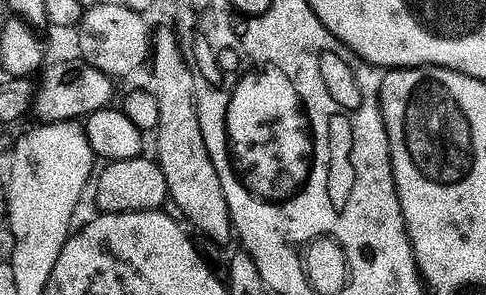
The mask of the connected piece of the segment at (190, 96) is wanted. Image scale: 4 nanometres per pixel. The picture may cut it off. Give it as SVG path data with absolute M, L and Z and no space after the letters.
M173 26L162 27L153 32L152 35L152 67L154 63L154 72L150 75L149 86L152 88L153 93L156 97L157 104L160 107L159 125L156 130L156 136L158 136L158 155L156 154L156 162L160 165L160 169L164 173L164 181L168 181L168 189L170 190L169 198L174 202L180 209L184 209L184 217L186 223L192 225L198 231L203 231L210 239L215 239L218 243L226 243L232 239L232 224L230 222L230 210L228 209L228 201L224 197L222 192L222 186L220 185L220 177L216 173L216 165L212 165L212 157L208 153L208 145L204 141L204 129L200 129L200 117L198 116L198 99L194 96L196 93L196 81L194 80L194 71L190 68L189 63L186 61L186 53L182 50L182 41L178 38L177 30Z

